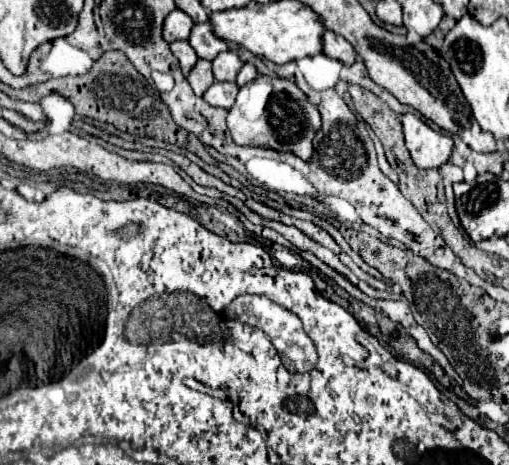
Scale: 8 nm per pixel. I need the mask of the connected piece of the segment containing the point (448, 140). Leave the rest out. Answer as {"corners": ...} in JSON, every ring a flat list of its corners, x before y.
{"corners":[[403,114,401,124,407,150,419,168,439,168,449,160,453,150,453,138,449,134,433,130,415,114]]}

